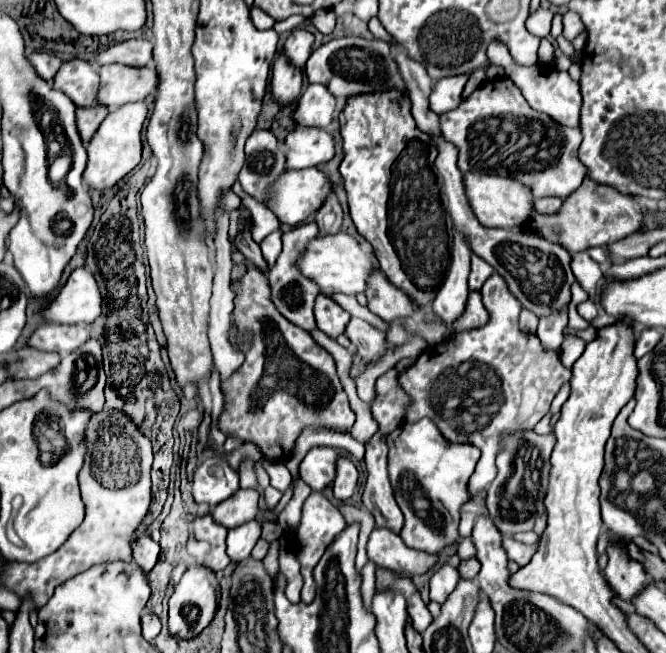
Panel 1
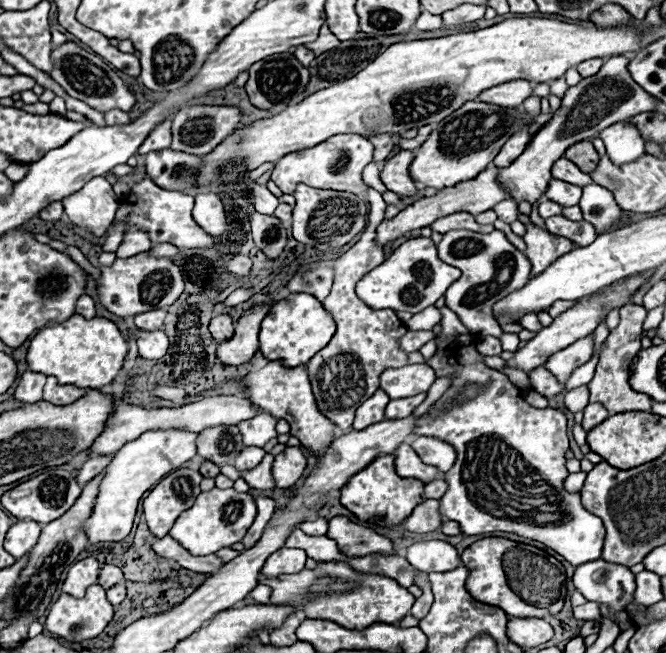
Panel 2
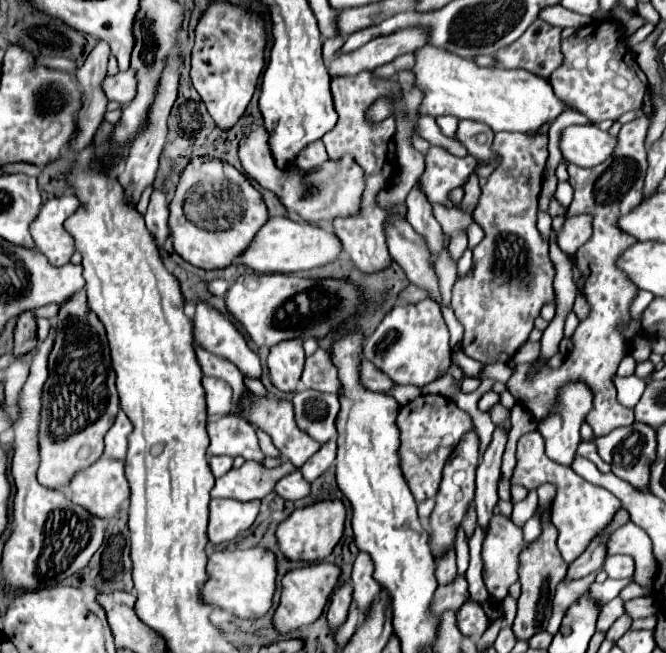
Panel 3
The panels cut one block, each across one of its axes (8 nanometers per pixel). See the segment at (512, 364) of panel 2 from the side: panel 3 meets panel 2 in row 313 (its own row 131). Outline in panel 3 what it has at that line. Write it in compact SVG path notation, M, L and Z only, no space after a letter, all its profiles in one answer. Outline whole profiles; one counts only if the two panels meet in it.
M594 124L570 126L562 132L560 148L570 164L592 168L602 164L616 150L618 138Z

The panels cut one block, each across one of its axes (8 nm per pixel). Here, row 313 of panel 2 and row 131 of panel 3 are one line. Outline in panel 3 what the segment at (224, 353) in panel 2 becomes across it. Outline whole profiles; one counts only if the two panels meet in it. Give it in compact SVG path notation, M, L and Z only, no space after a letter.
M252 124L246 130L246 136L240 140L240 162L244 172L254 178L262 188L274 192L280 202L286 206L286 210L296 212L300 218L304 218L310 224L330 222L336 218L348 218L358 216L362 210L362 192L364 192L364 172L354 162L352 156L342 156L340 160L326 160L318 168L312 168L310 172L304 172L296 166L290 168L278 168L270 150L268 142L270 134L264 126Z

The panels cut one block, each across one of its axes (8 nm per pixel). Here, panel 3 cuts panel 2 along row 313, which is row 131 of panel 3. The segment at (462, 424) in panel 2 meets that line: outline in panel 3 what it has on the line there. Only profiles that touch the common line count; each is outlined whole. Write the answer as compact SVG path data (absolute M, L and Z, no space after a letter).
M438 116L436 122L438 122L442 134L454 138L454 132L456 132L456 126L458 126L458 118L454 118L454 116Z

